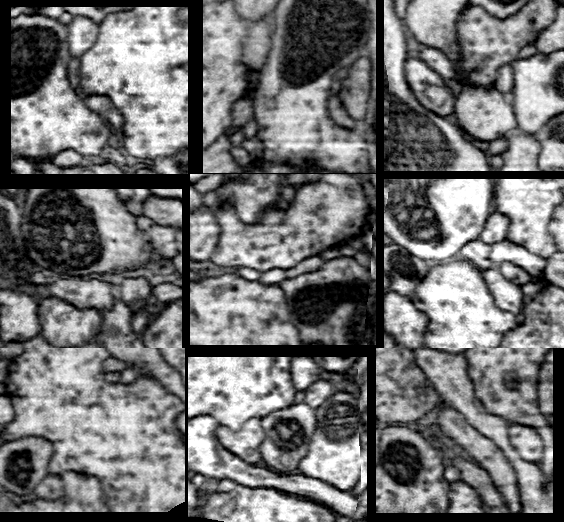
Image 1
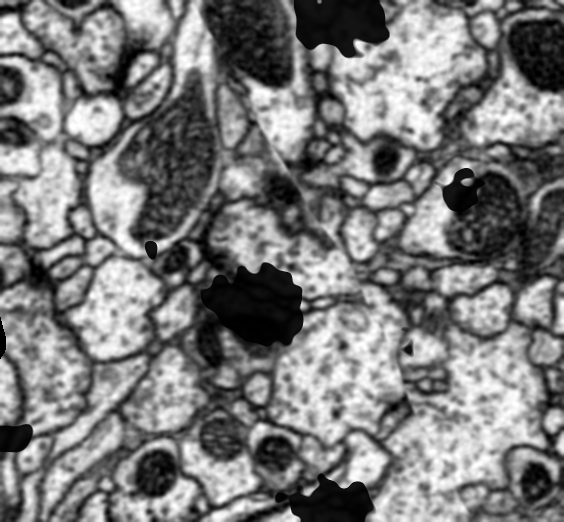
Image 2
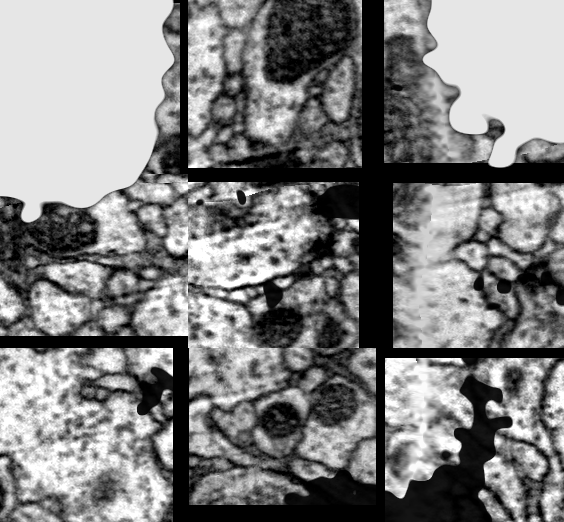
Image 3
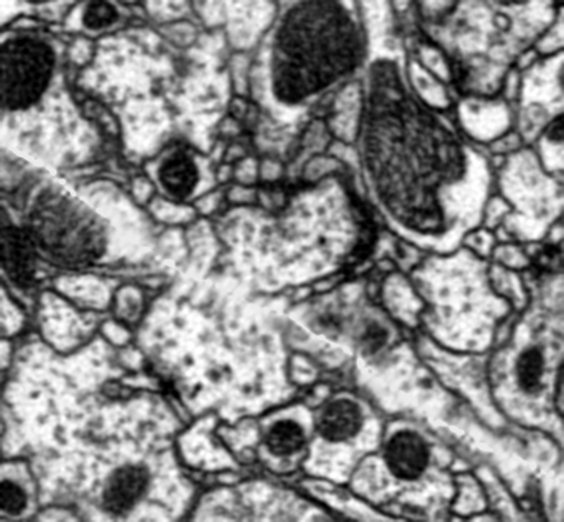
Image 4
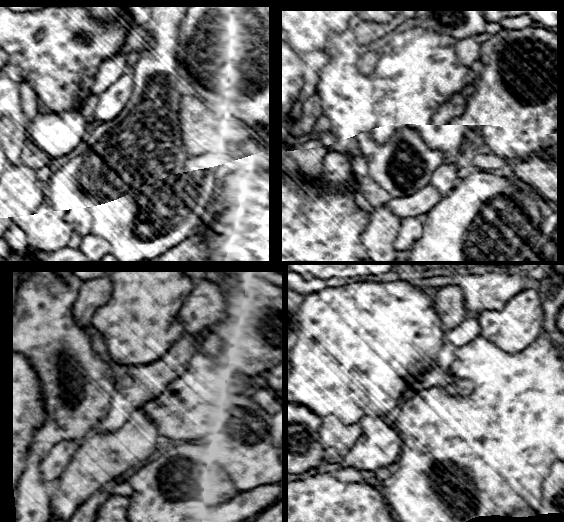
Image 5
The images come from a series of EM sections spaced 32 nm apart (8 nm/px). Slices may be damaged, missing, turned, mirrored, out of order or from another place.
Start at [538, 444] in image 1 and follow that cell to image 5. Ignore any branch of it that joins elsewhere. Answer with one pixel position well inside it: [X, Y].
[52, 467]

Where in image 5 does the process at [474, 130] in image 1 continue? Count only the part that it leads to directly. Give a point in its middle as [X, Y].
[56, 134]

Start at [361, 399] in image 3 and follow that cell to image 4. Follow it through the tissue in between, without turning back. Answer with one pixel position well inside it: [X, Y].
[348, 429]

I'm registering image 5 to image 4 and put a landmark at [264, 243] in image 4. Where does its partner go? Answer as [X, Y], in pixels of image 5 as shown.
[319, 237]

